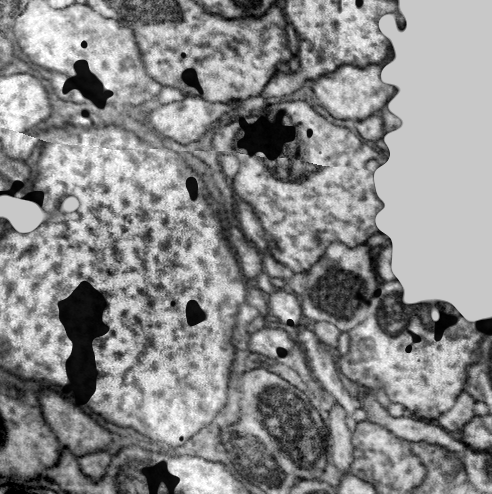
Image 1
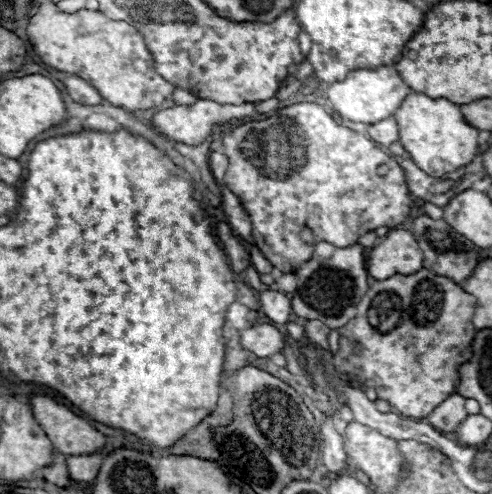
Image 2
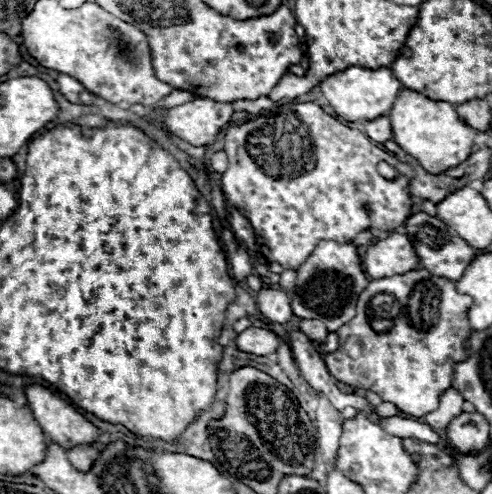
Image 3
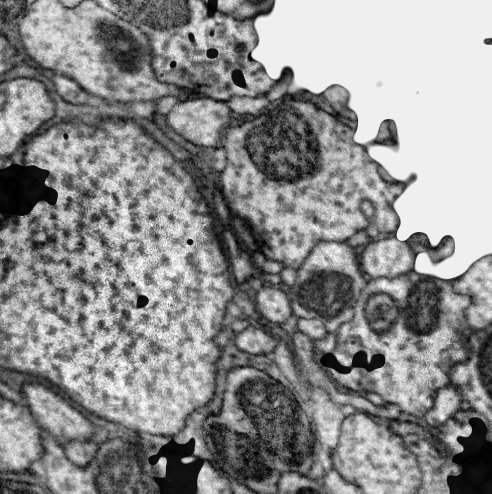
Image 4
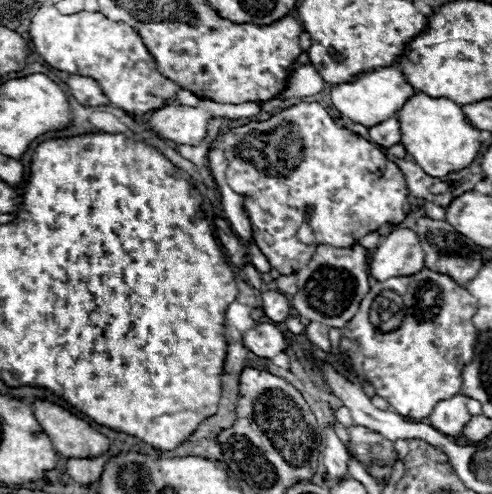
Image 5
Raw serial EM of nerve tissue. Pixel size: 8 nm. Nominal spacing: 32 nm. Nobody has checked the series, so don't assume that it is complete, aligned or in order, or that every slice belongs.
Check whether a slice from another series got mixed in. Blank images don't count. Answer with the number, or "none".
none

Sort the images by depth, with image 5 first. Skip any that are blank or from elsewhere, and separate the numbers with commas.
5, 2, 1, 3, 4

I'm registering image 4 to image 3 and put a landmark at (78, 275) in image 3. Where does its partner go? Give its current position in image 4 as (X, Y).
(78, 275)

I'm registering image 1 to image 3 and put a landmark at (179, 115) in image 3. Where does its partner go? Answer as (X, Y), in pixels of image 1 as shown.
(168, 113)

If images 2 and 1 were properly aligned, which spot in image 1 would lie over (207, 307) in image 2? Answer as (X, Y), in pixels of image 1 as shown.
(218, 309)

